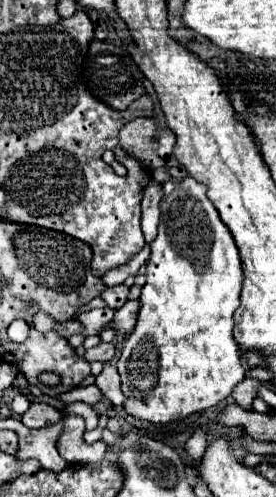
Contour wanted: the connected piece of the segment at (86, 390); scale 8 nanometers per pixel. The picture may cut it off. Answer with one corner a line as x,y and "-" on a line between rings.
89,385
89,387
75,387
63,395
57,395
57,399
61,403
73,403
73,401
83,401
87,405
93,405
95,401
99,401
101,391
97,389
97,385

